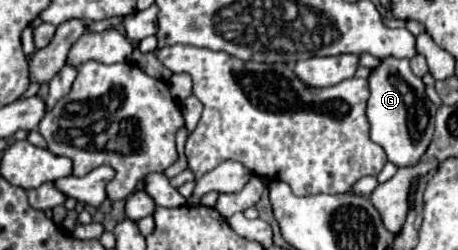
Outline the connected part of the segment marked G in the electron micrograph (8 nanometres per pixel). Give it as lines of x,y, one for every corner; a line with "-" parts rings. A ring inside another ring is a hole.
381,59
369,73
367,119
371,123
371,139
379,143
387,159
397,167
413,165
425,153
435,131
437,107
425,95
425,83
413,75
409,59

